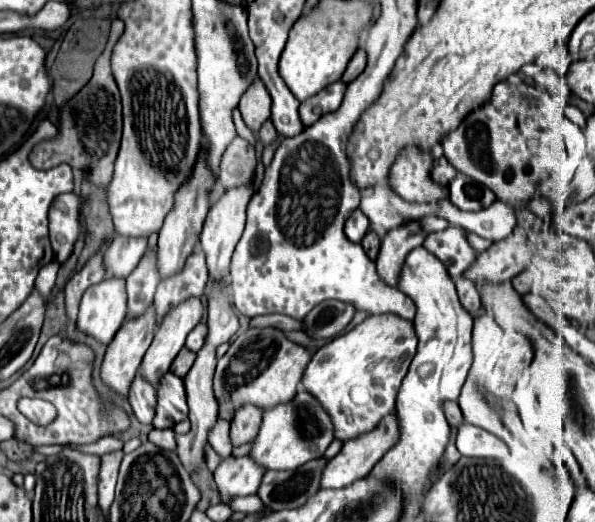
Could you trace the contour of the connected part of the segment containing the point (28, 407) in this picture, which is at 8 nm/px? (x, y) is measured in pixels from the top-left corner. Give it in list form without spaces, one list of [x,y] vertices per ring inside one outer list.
[[[23,399],[19,401],[19,411],[37,425],[47,425],[55,419],[55,407],[43,399]]]

